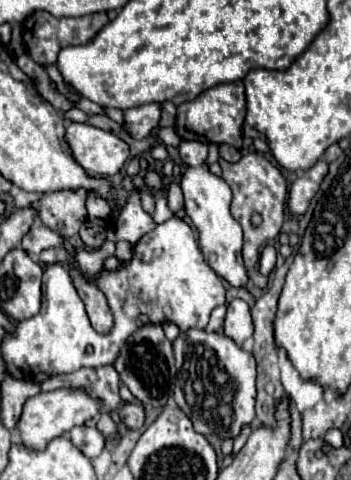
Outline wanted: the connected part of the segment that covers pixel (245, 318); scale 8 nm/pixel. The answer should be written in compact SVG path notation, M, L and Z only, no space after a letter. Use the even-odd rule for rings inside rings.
M234 299L228 303L228 313L224 321L224 333L242 345L254 333L254 323L250 317L250 309L242 299Z

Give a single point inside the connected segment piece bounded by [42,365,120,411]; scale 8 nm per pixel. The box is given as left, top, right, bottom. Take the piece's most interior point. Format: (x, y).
(102, 382)

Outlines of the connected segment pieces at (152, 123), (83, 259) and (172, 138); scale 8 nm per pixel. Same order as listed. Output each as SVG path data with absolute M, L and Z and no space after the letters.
M150 103L150 105L140 105L134 109L124 111L124 123L122 127L126 133L134 139L146 139L152 129L156 129L160 123L160 105Z
M106 241L106 243L102 245L102 249L98 249L98 251L78 249L78 253L76 253L76 257L74 257L74 259L76 259L74 265L76 265L78 269L82 269L82 273L92 279L94 273L98 273L98 271L102 269L102 263L104 263L104 259L106 259L108 255L114 255L114 243L112 243L112 241Z
M160 127L158 129L158 139L164 145L172 145L172 147L178 147L178 143L180 143L180 137L176 135L176 131L172 127Z

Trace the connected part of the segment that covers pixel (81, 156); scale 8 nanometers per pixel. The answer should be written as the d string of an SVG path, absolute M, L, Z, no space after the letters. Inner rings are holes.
M68 123L66 141L74 161L92 175L116 175L128 159L128 145L88 123Z

